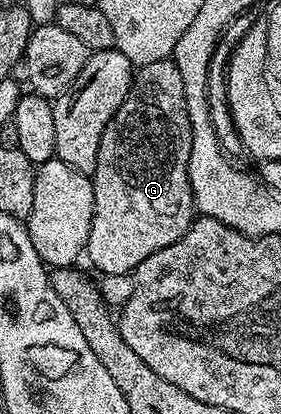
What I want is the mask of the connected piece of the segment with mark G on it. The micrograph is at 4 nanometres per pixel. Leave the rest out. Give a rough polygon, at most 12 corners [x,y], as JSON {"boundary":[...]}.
{"boundary":[[173,59],[100,138],[85,255],[133,273],[196,219]]}

